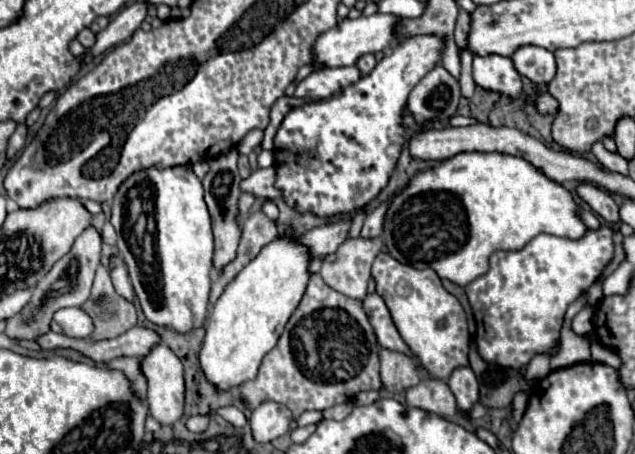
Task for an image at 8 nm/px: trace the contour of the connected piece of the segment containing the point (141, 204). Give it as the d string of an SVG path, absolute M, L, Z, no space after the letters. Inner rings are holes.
M191 166L133 172L113 198L111 224L145 316L153 324L171 326L177 332L199 328L207 318L213 232L203 200L203 184Z

